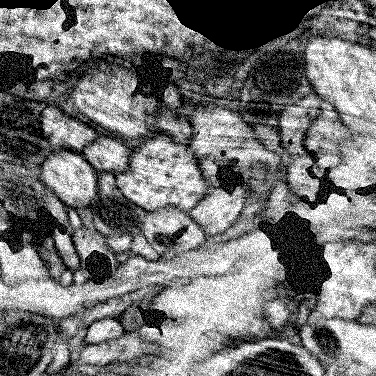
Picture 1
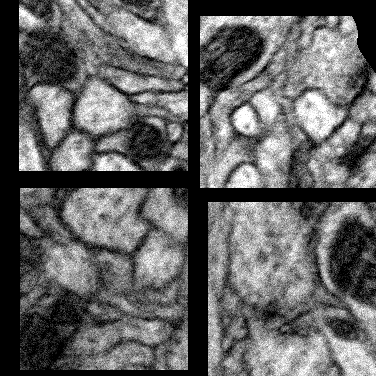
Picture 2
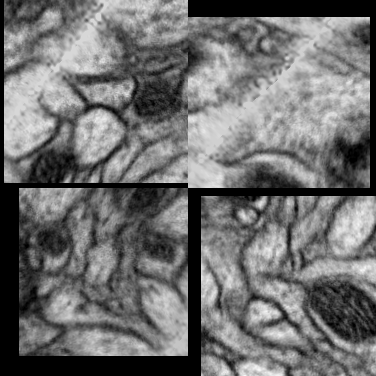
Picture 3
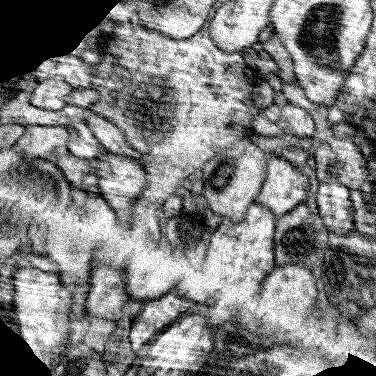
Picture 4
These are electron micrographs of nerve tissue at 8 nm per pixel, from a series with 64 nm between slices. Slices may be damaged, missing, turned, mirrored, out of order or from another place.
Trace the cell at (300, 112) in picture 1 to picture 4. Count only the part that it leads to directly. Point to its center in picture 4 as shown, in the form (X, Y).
(360, 249)

